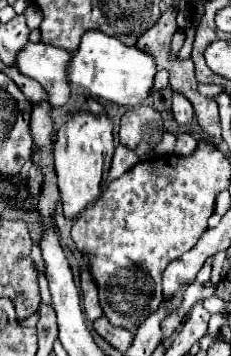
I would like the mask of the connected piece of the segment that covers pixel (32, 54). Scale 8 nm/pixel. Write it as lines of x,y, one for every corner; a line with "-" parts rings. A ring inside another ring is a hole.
31,42
17,54
17,70
33,80
37,80
45,90
49,90
49,102
53,108
63,106
69,100
69,80
67,80
67,62
71,54
49,46
45,42

